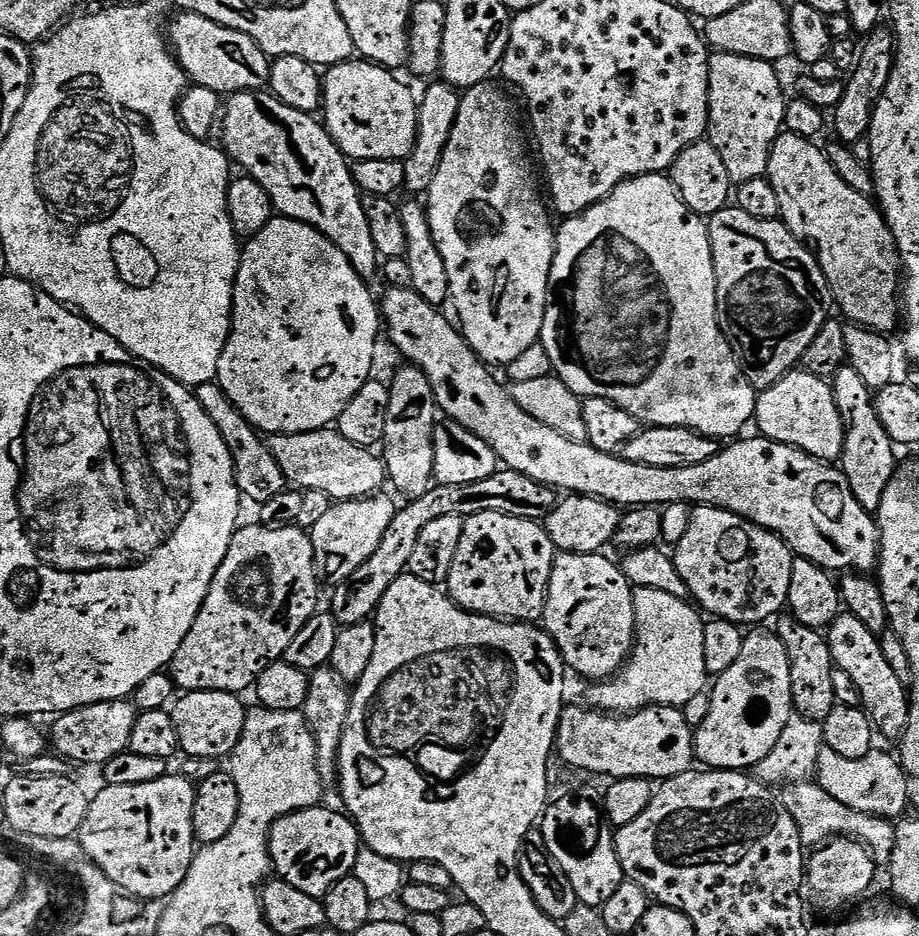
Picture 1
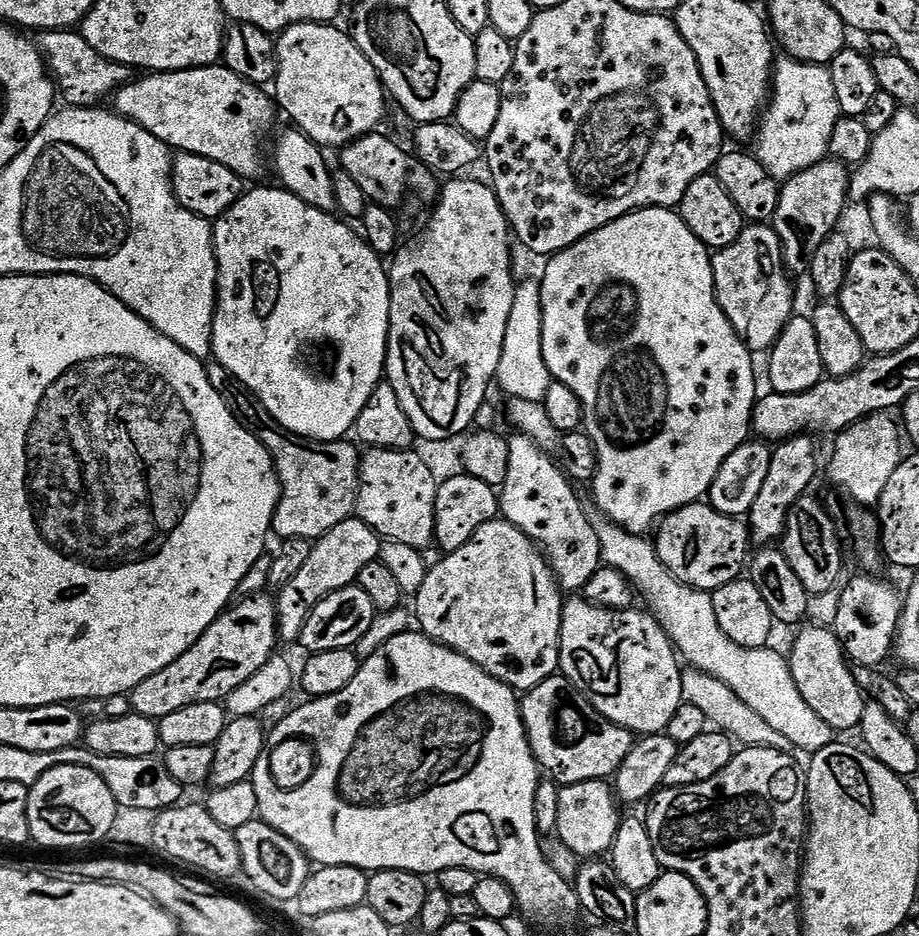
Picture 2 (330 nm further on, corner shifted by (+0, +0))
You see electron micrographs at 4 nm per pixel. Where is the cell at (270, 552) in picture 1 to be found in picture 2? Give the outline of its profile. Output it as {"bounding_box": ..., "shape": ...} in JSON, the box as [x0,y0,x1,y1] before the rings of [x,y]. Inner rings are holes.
{"bounding_box":[131,594,278,722],"shape":[[[261,594],[233,603],[206,629],[202,638],[198,638],[198,642],[194,642],[190,650],[186,650],[186,654],[182,654],[173,664],[166,666],[166,670],[146,678],[146,682],[142,682],[131,692],[131,711],[137,716],[145,716],[159,722],[166,718],[166,714],[174,714],[174,710],[182,710],[186,706],[227,701],[229,694],[238,690],[238,686],[242,686],[246,678],[254,678],[254,674],[258,674],[258,670],[266,666],[266,662],[272,659],[277,651],[276,644],[278,645],[278,617],[273,597]]]}

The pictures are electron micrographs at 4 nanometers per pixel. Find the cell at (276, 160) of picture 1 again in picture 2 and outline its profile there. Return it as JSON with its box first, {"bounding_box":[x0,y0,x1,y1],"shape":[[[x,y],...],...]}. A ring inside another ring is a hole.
{"bounding_box":[114,63,276,178],"shape":[[[219,63],[210,64],[207,68],[183,68],[177,72],[154,72],[141,76],[144,76],[141,80],[133,79],[114,93],[114,108],[119,115],[142,126],[177,153],[189,152],[222,162],[222,166],[234,170],[234,174],[248,178],[252,172],[252,156],[260,152],[260,136],[266,135],[276,120],[273,97],[269,93],[267,96],[263,87],[250,83]]]}

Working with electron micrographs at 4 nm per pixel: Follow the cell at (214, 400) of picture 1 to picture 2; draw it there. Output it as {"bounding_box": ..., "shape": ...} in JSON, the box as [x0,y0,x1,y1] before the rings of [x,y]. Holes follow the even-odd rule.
{"bounding_box":[207,362,361,541],"shape":[[[212,362],[207,365],[210,386],[218,390],[222,402],[230,410],[232,417],[239,422],[246,431],[254,434],[262,446],[270,454],[270,458],[276,467],[276,473],[280,479],[280,501],[276,507],[276,513],[272,519],[272,532],[280,535],[281,541],[285,540],[310,540],[317,541],[334,526],[338,526],[342,521],[349,519],[356,510],[356,491],[360,485],[360,457],[361,449],[355,443],[348,444],[347,439],[329,440],[321,442],[319,440],[303,440],[301,436],[296,436],[292,432],[287,432],[275,418],[269,414],[261,404],[257,404],[255,399],[250,395],[247,388],[233,380],[223,366]]]}

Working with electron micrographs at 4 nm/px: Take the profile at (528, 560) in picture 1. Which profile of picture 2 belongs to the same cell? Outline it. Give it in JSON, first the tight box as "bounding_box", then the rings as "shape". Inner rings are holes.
{"bounding_box":[414,518,564,694],"shape":[[[497,518],[486,522],[486,526],[482,526],[474,534],[474,538],[470,538],[470,542],[466,542],[466,546],[462,546],[462,550],[454,550],[447,553],[437,564],[433,563],[426,574],[426,582],[422,582],[422,586],[417,590],[414,603],[416,603],[416,616],[414,612],[414,620],[418,623],[419,631],[423,632],[435,642],[450,650],[464,656],[470,662],[474,662],[484,672],[489,672],[496,680],[501,680],[507,684],[509,688],[520,694],[527,694],[531,688],[538,686],[546,678],[557,675],[560,667],[560,623],[562,622],[562,614],[564,606],[562,603],[562,589],[556,582],[555,576],[552,575],[551,567],[542,555],[541,549],[532,543],[532,540],[526,534],[522,534],[522,530],[518,530],[509,520]]]}

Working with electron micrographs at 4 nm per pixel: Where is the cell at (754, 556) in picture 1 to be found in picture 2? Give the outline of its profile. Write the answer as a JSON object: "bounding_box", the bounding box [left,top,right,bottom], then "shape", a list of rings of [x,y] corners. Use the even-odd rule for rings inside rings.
{"bounding_box":[746,434,816,546],"shape":[[[805,434],[793,436],[775,445],[770,474],[766,474],[766,483],[758,494],[758,502],[754,502],[751,512],[746,517],[750,536],[757,545],[768,546],[779,541],[784,534],[790,510],[800,501],[801,496],[809,491],[812,479],[816,476],[816,448],[812,445],[813,437]]]}

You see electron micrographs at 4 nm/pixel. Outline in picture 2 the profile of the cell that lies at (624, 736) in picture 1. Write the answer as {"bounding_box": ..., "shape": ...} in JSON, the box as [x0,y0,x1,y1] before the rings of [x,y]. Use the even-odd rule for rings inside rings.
{"bounding_box":[519,675,633,786],"shape":[[[563,675],[546,678],[531,688],[519,701],[519,706],[532,755],[537,765],[553,776],[549,777],[557,785],[567,786],[587,780],[607,781],[615,777],[630,754],[633,733],[599,716]]]}

